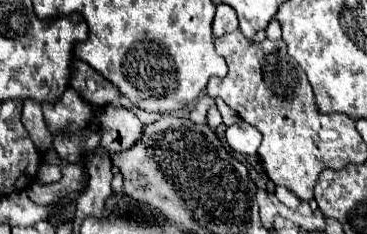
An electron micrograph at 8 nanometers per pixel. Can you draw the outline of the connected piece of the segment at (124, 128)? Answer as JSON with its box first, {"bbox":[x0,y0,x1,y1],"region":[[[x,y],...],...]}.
{"bbox":[100,105,144,153],"region":[[[106,105],[100,115],[100,145],[110,153],[120,153],[132,149],[144,133],[144,125],[134,113],[120,105]]]}

